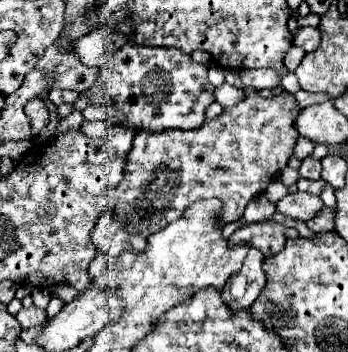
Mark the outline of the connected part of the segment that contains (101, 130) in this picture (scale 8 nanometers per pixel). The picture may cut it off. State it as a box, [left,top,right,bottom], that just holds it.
[81,121,111,138]

